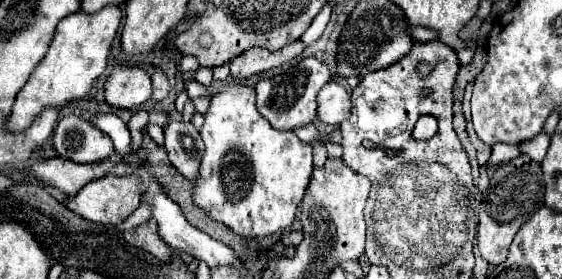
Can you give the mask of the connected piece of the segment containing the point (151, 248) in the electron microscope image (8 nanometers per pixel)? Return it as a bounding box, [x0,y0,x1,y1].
[123,218,171,260]

